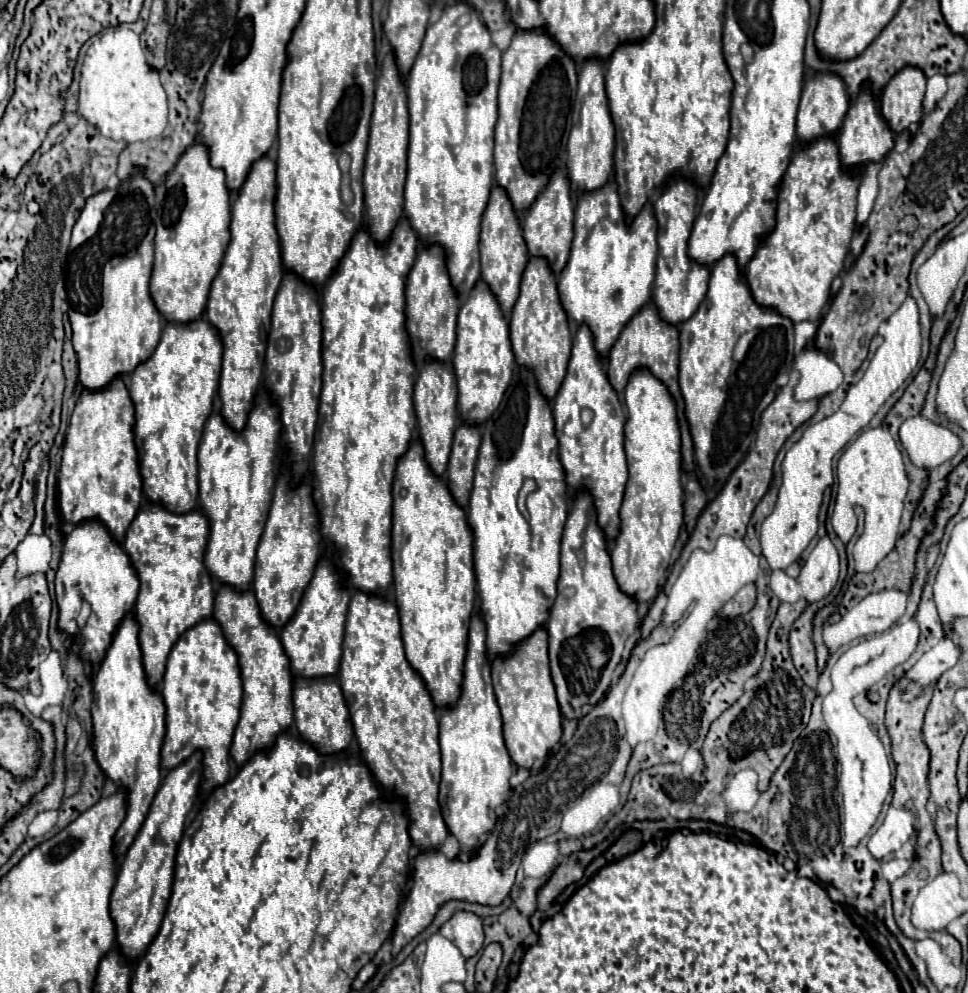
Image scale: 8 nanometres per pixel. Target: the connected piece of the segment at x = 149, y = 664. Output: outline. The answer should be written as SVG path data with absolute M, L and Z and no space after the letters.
M145 504L127 530L123 550L129 556L141 584L135 602L135 618L139 622L143 668L151 688L161 684L169 652L177 644L179 636L195 624L211 618L215 586L203 566L207 538L207 518L199 510L177 516L159 504Z

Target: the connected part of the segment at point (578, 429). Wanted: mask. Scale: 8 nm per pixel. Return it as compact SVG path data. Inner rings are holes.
M579 326L575 332L567 376L553 400L553 420L569 494L575 496L579 484L591 488L595 508L599 508L599 528L603 528L607 542L613 542L613 538L619 536L619 500L623 500L623 488L627 484L627 460L623 448L627 412L605 376L603 360L593 348L593 338L587 326ZM585 408L593 410L593 420L587 428L581 426L581 412Z

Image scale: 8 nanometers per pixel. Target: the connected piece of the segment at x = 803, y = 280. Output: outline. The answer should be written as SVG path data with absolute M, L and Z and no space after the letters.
M821 138L793 152L791 164L783 176L783 184L779 190L775 230L763 240L755 258L747 264L747 270L745 270L747 286L753 294L753 300L759 306L779 312L781 316L789 318L793 324L815 322L821 316L823 308L829 302L831 282L843 268L843 260L847 256L853 232L857 228L855 198L857 198L861 174L863 174L861 168L853 170L853 174L847 174L841 170L839 148L835 138Z

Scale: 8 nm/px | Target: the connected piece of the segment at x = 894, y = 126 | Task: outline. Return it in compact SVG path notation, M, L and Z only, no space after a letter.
M907 66L897 72L881 94L881 112L895 136L909 130L911 124L919 124L923 118L921 102L925 94L927 78L919 68Z

